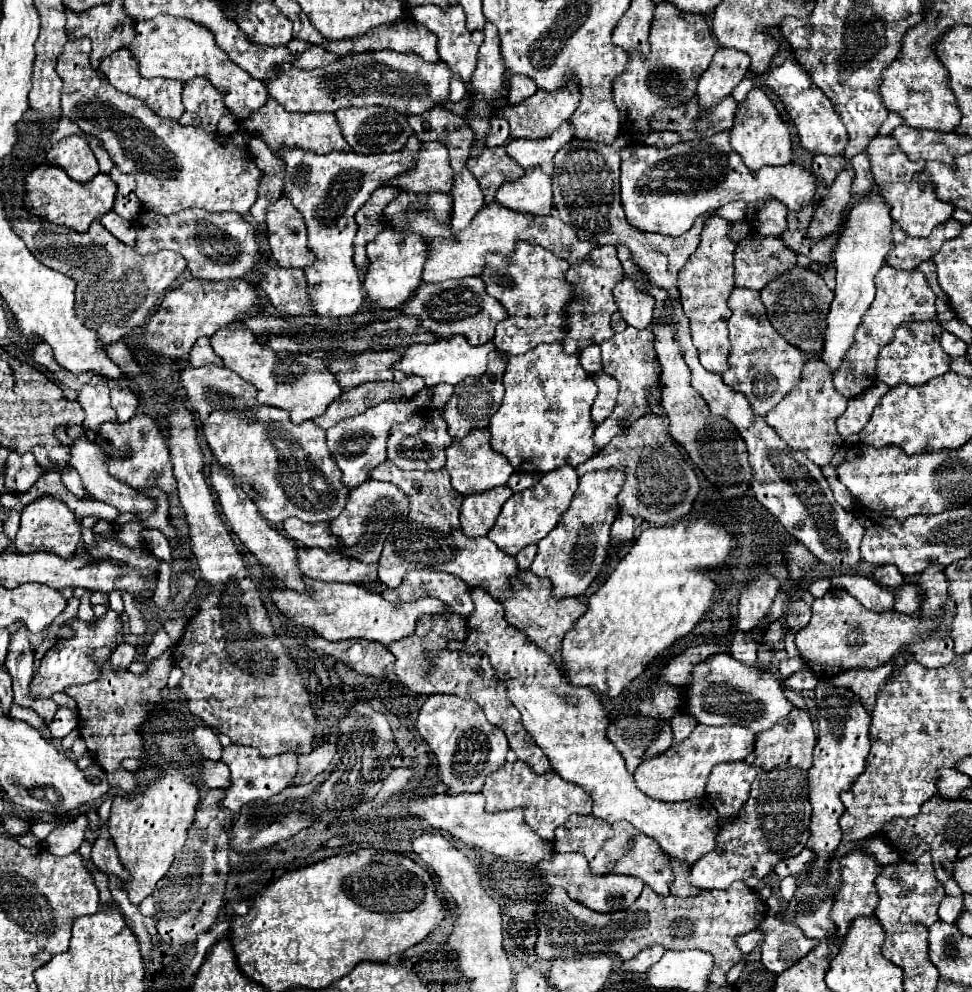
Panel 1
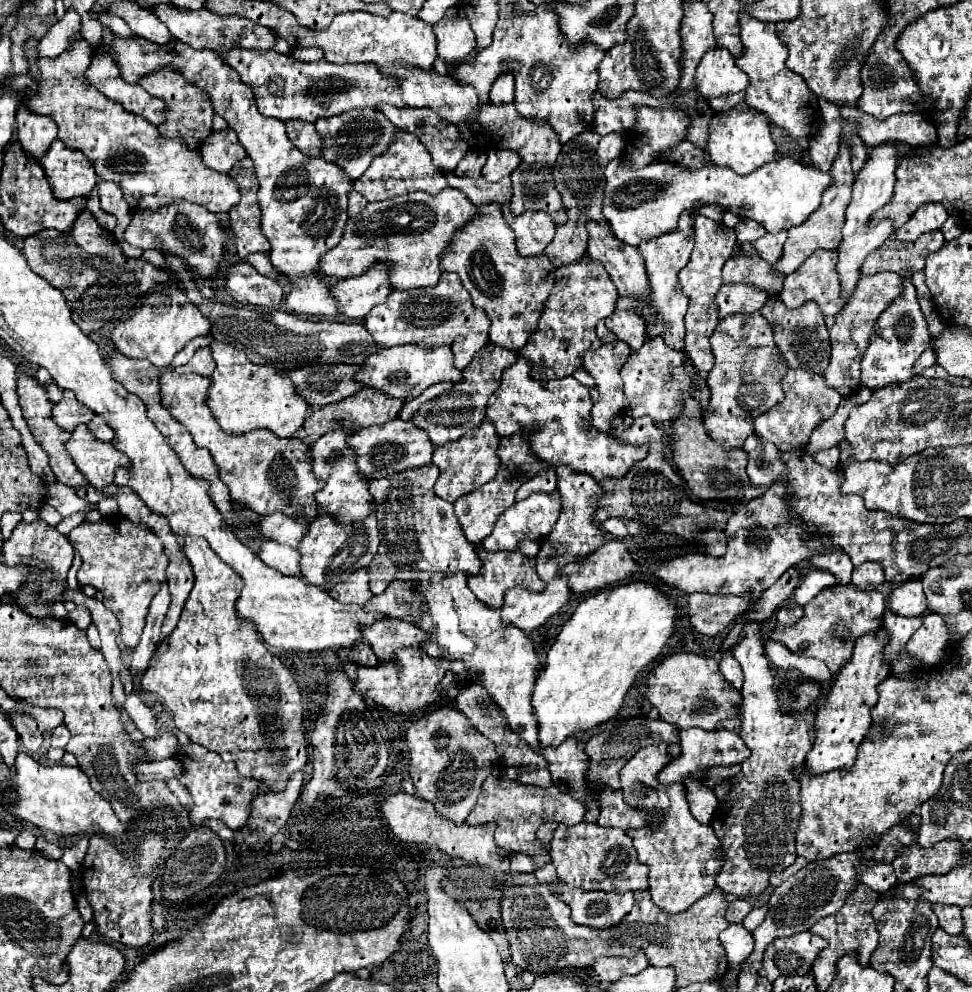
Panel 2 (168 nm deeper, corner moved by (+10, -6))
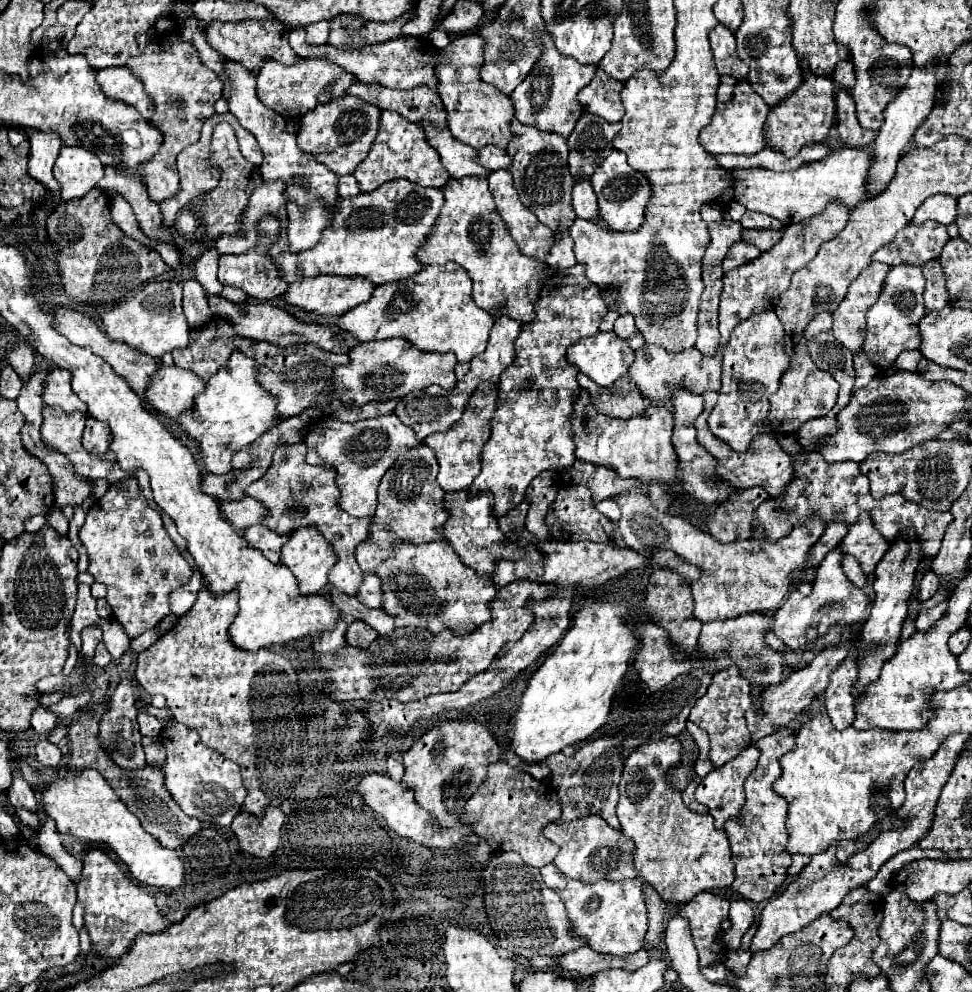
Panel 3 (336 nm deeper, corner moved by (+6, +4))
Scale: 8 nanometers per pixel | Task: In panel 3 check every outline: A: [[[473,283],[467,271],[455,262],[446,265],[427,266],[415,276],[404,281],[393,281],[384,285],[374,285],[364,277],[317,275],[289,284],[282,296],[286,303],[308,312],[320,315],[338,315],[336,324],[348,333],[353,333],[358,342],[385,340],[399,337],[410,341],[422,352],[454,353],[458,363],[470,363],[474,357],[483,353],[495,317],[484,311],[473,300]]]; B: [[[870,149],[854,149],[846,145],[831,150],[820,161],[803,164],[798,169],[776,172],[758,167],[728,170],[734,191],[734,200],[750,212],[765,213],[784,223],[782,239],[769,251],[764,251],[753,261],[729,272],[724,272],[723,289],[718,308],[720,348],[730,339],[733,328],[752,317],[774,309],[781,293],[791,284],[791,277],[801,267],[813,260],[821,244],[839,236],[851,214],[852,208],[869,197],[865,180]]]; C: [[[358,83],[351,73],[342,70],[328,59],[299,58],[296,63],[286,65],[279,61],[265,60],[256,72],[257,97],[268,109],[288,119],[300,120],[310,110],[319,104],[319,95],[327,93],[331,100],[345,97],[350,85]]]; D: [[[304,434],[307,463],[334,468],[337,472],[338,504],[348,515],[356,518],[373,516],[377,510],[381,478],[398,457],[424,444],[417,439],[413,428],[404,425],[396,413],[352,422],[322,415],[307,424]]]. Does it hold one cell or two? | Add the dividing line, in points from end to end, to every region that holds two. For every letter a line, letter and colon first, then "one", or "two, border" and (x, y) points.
A: two, border (375, 285), (370, 297), (366, 301), (357, 304), (339, 316)
B: two, border (851, 208), (834, 199), (822, 211), (785, 226)
C: one
D: one

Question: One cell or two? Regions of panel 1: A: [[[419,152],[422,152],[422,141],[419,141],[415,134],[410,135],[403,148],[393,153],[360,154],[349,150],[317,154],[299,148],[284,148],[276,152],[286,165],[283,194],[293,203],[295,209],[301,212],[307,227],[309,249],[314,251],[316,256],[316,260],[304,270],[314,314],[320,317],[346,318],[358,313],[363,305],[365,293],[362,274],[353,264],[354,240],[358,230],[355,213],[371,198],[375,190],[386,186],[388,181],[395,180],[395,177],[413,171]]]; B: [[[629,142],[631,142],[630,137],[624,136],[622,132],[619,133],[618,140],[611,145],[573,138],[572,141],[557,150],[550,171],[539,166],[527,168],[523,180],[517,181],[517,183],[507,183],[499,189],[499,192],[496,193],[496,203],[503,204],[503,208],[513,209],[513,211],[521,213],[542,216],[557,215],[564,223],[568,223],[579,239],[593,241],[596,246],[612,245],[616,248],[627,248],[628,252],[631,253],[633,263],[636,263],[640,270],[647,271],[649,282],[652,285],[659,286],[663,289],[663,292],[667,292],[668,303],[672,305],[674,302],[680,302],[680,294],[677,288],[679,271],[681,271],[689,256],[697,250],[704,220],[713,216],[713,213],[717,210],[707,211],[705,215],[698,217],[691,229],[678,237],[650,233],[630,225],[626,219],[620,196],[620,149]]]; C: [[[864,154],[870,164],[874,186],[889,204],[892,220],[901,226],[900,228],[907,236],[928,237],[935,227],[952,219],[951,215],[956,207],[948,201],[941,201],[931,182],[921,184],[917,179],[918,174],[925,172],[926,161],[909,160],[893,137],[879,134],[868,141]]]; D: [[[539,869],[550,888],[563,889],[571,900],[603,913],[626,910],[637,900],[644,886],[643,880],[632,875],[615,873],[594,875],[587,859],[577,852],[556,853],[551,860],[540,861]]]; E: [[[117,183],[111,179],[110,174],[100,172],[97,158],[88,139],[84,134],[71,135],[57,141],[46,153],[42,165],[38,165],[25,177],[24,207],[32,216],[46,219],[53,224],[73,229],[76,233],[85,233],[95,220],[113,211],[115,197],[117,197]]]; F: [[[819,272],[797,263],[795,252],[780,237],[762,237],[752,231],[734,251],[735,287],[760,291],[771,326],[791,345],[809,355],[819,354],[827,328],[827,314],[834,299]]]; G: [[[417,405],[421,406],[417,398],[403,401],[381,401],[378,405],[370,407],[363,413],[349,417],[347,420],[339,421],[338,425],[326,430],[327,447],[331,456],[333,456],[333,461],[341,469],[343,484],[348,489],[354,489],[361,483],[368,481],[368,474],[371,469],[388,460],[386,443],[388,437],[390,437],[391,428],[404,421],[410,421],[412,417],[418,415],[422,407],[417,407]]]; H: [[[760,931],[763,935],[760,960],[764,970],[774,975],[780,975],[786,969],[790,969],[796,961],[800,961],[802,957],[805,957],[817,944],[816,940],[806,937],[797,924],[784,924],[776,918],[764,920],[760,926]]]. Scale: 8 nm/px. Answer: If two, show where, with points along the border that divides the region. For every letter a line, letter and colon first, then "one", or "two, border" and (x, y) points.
A: one
B: two, border (550, 170), (551, 200), (556, 214)
C: one
D: one
E: two, border (44, 162), (59, 167), (70, 178), (78, 182), (85, 182), (99, 172)
F: two, border (797, 263), (769, 280), (760, 291)
G: one
H: one

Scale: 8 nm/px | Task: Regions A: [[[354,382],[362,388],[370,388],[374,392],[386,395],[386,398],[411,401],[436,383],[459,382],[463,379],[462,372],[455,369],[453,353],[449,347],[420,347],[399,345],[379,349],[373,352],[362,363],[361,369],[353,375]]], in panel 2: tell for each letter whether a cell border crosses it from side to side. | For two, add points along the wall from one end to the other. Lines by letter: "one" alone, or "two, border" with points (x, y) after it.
A: one

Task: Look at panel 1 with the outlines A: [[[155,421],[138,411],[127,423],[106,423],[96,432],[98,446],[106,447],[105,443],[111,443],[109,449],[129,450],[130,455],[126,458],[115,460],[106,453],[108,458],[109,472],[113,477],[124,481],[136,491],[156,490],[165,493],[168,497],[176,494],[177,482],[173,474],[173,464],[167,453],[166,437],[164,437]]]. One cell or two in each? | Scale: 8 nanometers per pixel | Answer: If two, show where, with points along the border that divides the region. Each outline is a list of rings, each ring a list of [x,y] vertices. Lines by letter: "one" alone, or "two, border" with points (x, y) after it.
A: one

